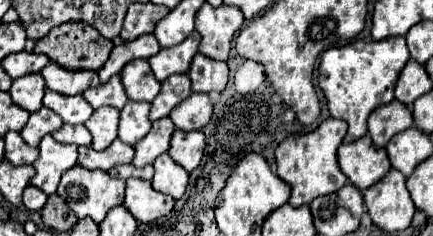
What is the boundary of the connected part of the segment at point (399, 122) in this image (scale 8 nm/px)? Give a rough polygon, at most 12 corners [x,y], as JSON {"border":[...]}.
{"border":[[398,100],[368,118],[376,146],[412,126],[412,112]]}

